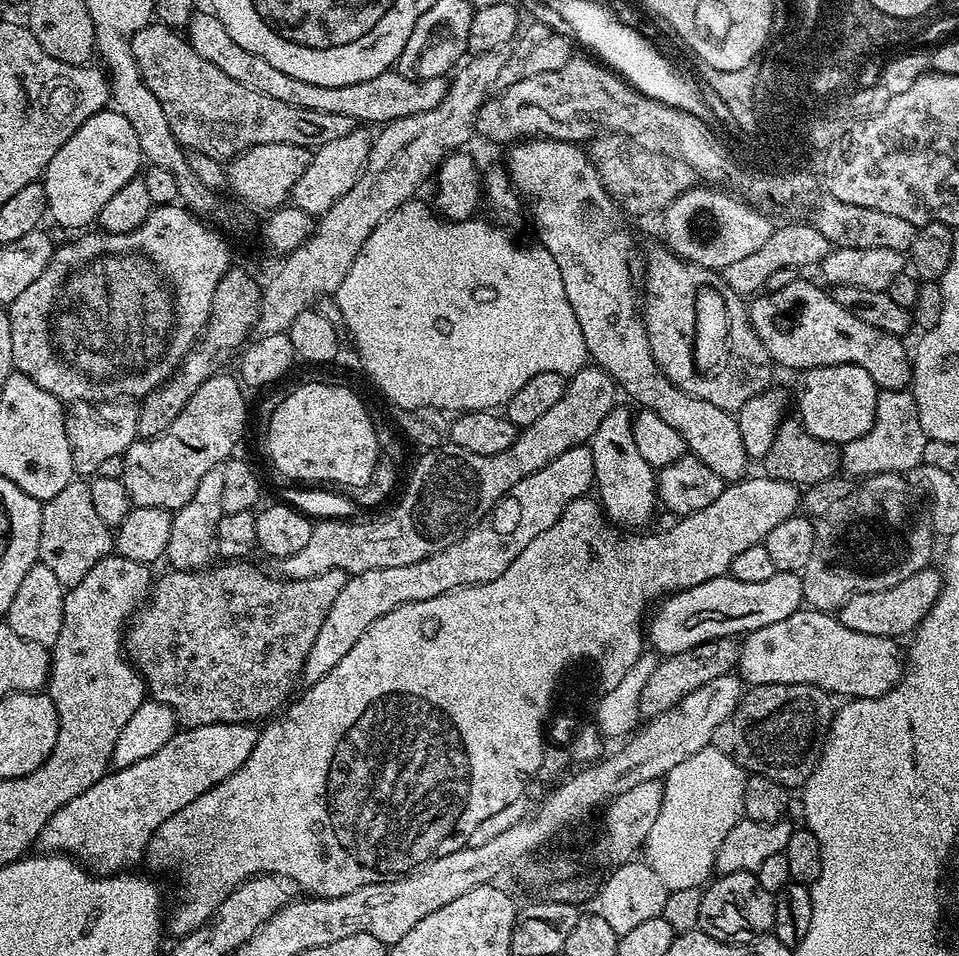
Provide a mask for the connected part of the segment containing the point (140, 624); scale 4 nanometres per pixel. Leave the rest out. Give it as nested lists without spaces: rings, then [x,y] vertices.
[[[224,562],[221,563],[221,568],[213,567],[211,570],[198,572],[168,570],[161,580],[159,577],[153,583],[147,600],[140,605],[124,632],[124,651],[132,667],[144,679],[147,695],[162,706],[169,708],[184,728],[210,726],[211,724],[250,724],[263,721],[277,710],[283,709],[286,701],[293,695],[292,687],[295,686],[296,680],[298,684],[301,679],[306,654],[310,654],[310,646],[314,646],[314,638],[318,638],[318,629],[322,626],[326,614],[330,614],[330,606],[334,606],[334,598],[338,598],[342,586],[346,586],[349,577],[349,573],[342,570],[326,570],[324,574],[318,574],[312,578],[285,580],[275,575],[274,577],[267,576],[262,569],[255,568],[254,565],[248,563],[252,562]]]

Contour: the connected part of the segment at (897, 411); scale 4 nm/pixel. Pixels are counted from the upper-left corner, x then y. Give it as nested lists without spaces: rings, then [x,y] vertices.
[[[881,389],[875,406],[874,425],[866,435],[852,442],[860,444],[860,478],[882,472],[907,474],[914,466],[923,463],[927,441],[912,392],[909,389]]]

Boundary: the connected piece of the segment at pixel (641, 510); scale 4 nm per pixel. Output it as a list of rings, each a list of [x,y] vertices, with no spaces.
[[[623,406],[613,408],[610,414],[606,414],[606,418],[602,418],[602,426],[598,426],[598,430],[592,435],[590,447],[596,467],[594,484],[597,489],[600,487],[598,499],[608,519],[613,525],[640,530],[643,529],[640,528],[643,524],[651,522],[652,515],[658,509],[657,473],[650,462],[644,461],[642,454],[638,454],[638,446],[634,446],[633,419],[633,413],[628,413]]]

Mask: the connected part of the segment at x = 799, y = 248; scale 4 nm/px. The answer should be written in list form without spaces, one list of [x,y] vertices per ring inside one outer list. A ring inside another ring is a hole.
[[[794,222],[773,227],[770,238],[766,238],[765,244],[754,250],[754,254],[749,254],[747,258],[742,258],[738,262],[730,262],[722,270],[724,281],[728,283],[730,292],[752,298],[763,289],[766,278],[772,277],[779,269],[794,268],[803,270],[806,266],[817,267],[821,261],[831,252],[832,245],[829,240],[824,238],[817,228],[811,223]]]

